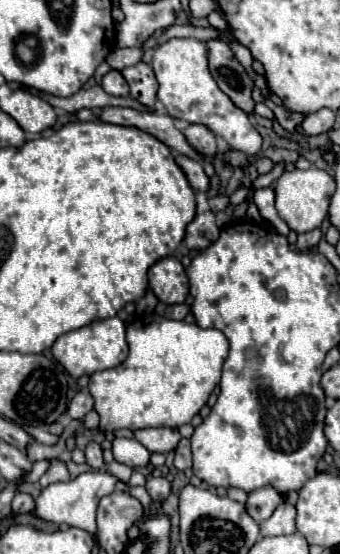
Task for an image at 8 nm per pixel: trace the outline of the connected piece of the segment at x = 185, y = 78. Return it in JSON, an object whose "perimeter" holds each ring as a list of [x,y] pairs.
{"perimeter":[[[169,39],[153,53],[151,67],[159,81],[157,99],[165,105],[167,113],[187,123],[203,123],[215,135],[227,139],[231,149],[241,149],[249,156],[257,157],[261,151],[261,135],[251,125],[249,117],[237,109],[231,99],[217,87],[207,67],[207,45],[197,39]]]}

